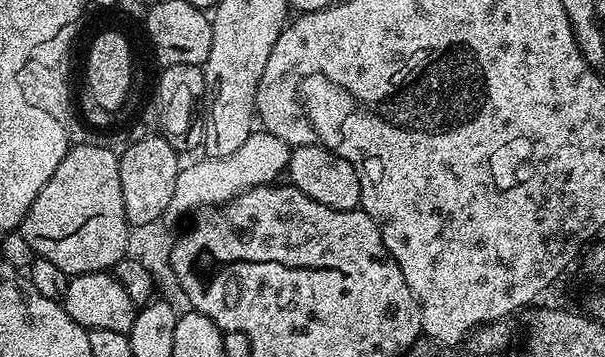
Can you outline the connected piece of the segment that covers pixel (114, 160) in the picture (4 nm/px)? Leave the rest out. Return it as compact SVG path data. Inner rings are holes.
M77 143L69 146L62 157L54 177L42 185L38 197L30 205L24 222L18 230L30 241L33 256L51 261L67 275L85 275L95 271L115 268L118 261L127 256L127 237L130 224L122 201L122 177L120 176L120 156L111 147L93 143Z

